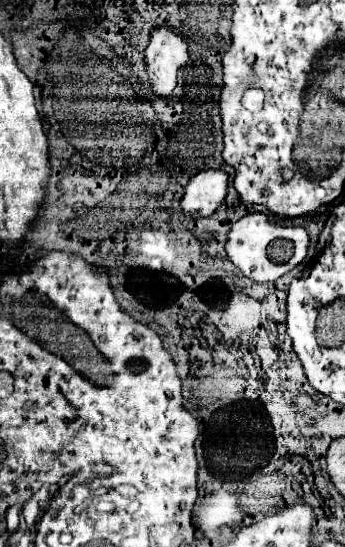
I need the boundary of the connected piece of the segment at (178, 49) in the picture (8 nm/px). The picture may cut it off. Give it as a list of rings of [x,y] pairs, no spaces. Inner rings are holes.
[[[155,29],[145,49],[149,85],[155,97],[169,97],[177,85],[177,71],[189,59],[187,41],[169,31]]]

